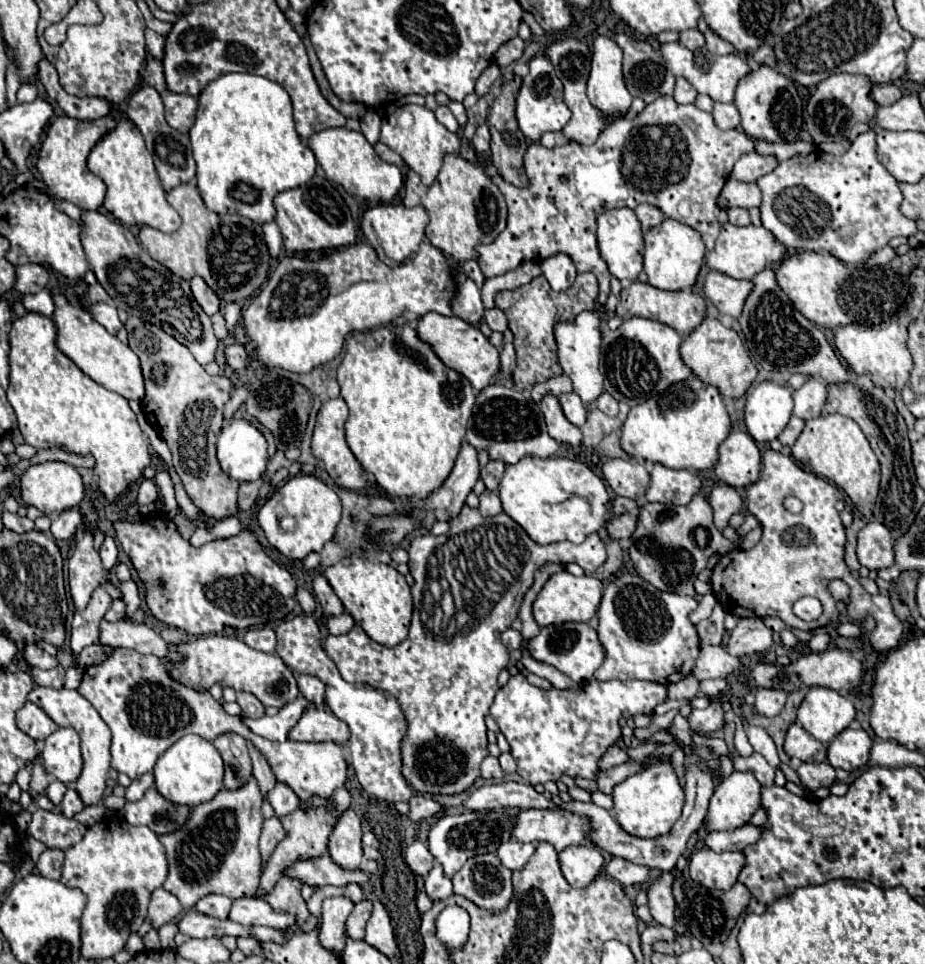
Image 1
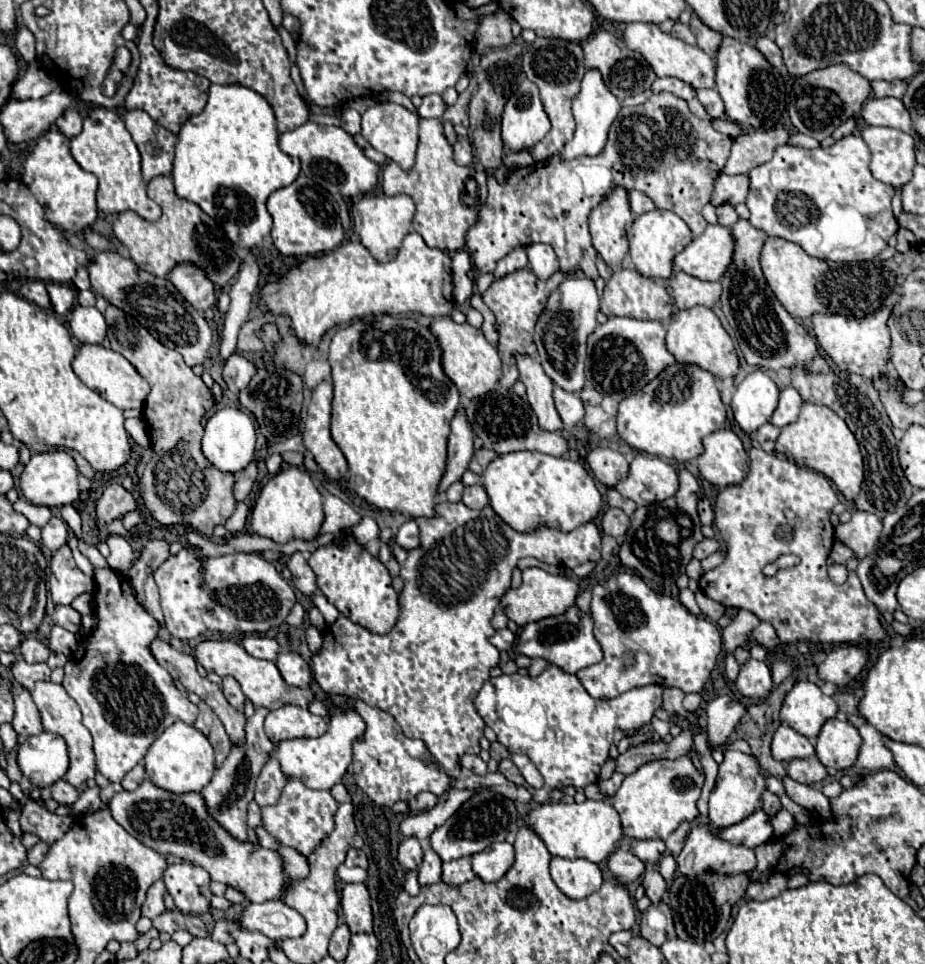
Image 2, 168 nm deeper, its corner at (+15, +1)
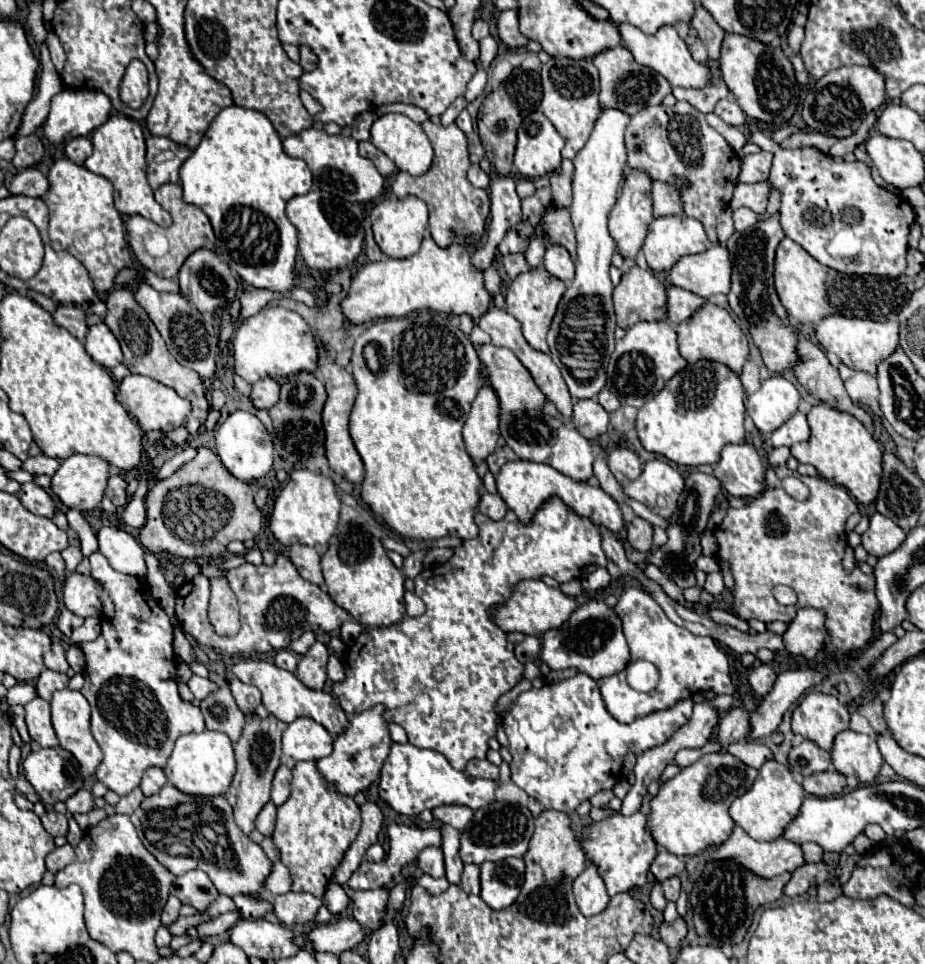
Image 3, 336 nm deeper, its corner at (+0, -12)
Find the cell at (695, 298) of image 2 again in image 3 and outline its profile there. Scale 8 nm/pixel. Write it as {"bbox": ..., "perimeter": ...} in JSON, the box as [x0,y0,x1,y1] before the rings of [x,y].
{"bbox":[667,287,707,325],"perimeter":[[[667,287],[667,321],[671,325],[681,323],[683,319],[689,319],[699,307],[707,303],[705,297],[699,297],[687,289],[681,287]]]}

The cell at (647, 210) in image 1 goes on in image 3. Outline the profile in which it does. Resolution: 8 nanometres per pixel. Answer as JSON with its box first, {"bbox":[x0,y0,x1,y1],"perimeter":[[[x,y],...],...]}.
{"bbox":[651,183,683,217],"perimeter":[[[653,183],[651,189],[653,199],[653,217],[681,215],[683,207],[679,207],[679,189],[667,183]]]}

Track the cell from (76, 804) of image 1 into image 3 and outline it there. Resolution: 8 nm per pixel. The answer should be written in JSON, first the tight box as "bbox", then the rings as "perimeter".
{"bbox":[67,789,93,813],"perimeter":[[[79,789],[73,797],[67,799],[67,811],[69,813],[87,813],[93,809],[93,795],[87,789]]]}

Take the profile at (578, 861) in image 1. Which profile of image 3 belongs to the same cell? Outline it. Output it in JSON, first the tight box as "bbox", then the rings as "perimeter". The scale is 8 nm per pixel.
{"bbox":[573,865,611,917],"perimeter":[[[587,865],[581,871],[581,875],[573,881],[573,895],[575,895],[579,911],[585,917],[603,913],[611,901],[603,879],[595,871],[595,867],[591,867],[591,865]]]}

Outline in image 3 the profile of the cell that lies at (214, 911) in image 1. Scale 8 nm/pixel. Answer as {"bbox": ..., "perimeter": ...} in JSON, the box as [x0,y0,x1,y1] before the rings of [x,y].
{"bbox":[171,869,219,911],"perimeter":[[[199,869],[179,875],[171,885],[171,893],[179,897],[181,903],[193,905],[197,911],[207,911],[207,907],[219,897],[211,879]]]}

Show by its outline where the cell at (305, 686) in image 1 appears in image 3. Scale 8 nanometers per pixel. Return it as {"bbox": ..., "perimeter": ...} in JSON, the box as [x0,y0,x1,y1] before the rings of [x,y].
{"bbox":[297,643,327,691],"perimeter":[[[315,643],[297,665],[297,677],[299,681],[315,691],[321,691],[327,681],[327,647],[323,643]]]}

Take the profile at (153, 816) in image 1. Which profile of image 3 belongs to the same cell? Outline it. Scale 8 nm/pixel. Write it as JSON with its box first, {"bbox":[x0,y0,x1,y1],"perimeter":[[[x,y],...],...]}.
{"bbox":[131,783,273,899],"perimeter":[[[167,783],[157,795],[145,797],[131,815],[131,823],[137,827],[137,835],[145,849],[173,875],[201,869],[223,895],[235,897],[241,893],[265,899],[263,889],[273,863],[257,843],[239,831],[225,797],[193,797]]]}

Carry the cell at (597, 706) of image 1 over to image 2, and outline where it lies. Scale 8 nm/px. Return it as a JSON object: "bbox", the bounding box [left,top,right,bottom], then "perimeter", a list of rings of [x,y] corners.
{"bbox":[476,664,664,804],"perimeter":[[[550,664],[536,678],[520,674],[490,678],[476,696],[476,710],[510,754],[526,754],[536,764],[544,776],[544,786],[540,790],[528,786],[512,760],[502,760],[498,770],[510,782],[526,786],[532,798],[544,804],[556,788],[584,788],[596,782],[598,772],[608,758],[614,730],[638,730],[650,724],[654,712],[662,706],[662,692],[664,686],[654,684],[628,690],[614,700],[594,700],[574,674]]]}

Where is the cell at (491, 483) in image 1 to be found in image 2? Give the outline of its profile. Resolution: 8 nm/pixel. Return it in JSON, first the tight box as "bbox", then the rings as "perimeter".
{"bbox":[468,448,496,474],"perimeter":[[[480,448],[480,450],[474,452],[474,458],[470,460],[470,466],[468,466],[468,468],[470,468],[472,472],[476,472],[476,474],[482,474],[484,468],[486,468],[494,458],[496,458],[496,454],[492,454],[492,450]]]}

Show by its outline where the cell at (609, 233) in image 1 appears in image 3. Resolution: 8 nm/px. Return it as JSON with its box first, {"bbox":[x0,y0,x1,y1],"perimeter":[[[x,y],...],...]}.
{"bbox":[609,171,653,259],"perimeter":[[[633,171],[625,175],[625,183],[621,189],[621,195],[617,197],[617,203],[611,209],[609,215],[609,233],[613,237],[613,241],[617,243],[617,251],[623,255],[623,259],[637,259],[637,253],[643,247],[643,241],[647,237],[647,227],[653,221],[651,215],[651,179],[647,179],[647,175]]]}

